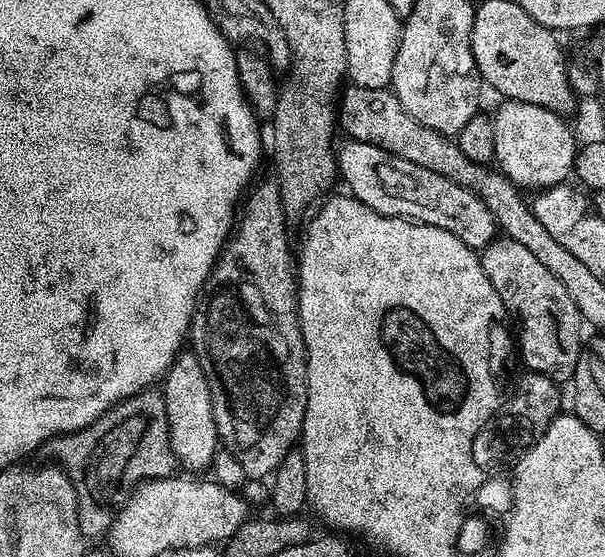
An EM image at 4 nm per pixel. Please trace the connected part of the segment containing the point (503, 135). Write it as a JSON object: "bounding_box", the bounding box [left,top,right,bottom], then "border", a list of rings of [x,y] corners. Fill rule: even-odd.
{"bounding_box":[491,100,579,190],"border":[[[505,100],[491,116],[495,148],[493,160],[499,171],[522,190],[544,190],[566,183],[574,171],[579,143],[570,121],[562,113],[552,112],[518,100]]]}

